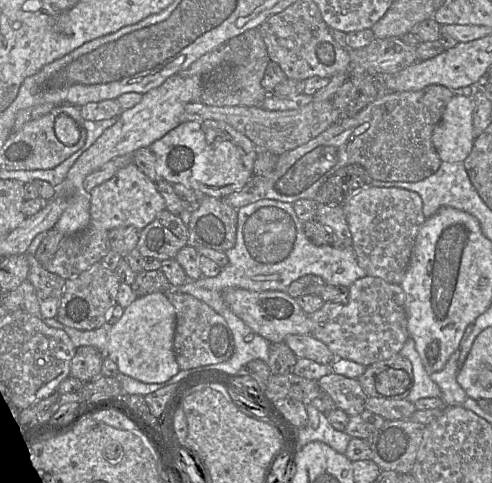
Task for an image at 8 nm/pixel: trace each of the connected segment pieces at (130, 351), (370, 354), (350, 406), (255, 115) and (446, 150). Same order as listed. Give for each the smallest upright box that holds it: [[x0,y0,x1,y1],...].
[[108,293,180,383],[310,276,410,366],[317,372,368,417],[181,100,337,156],[432,94,473,162]]

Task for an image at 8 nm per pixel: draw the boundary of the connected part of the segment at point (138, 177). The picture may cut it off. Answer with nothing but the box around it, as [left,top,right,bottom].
[90,162,166,231]

